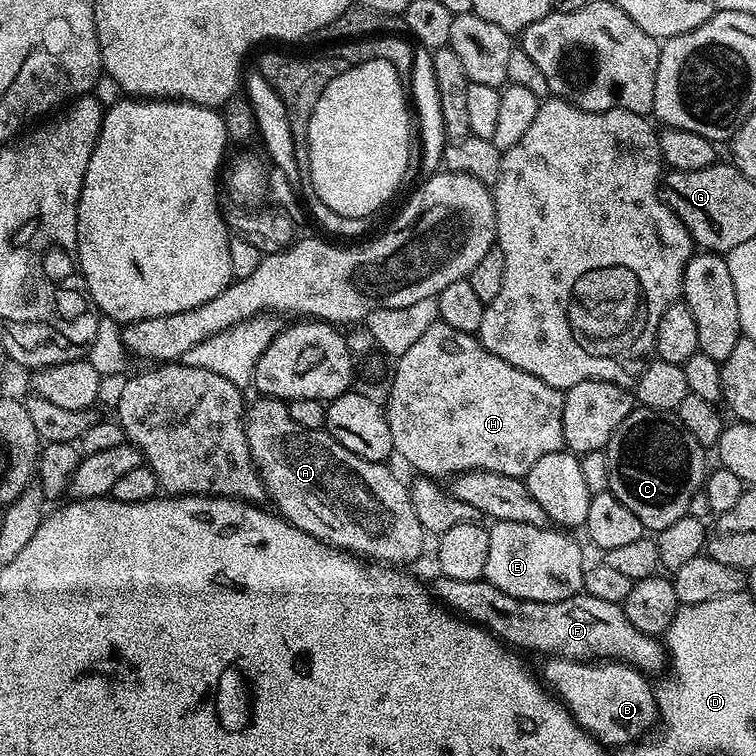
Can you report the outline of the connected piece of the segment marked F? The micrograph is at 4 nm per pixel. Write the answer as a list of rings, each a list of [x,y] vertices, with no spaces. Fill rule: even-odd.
[[[441,575],[440,580],[430,584],[430,591],[447,611],[463,618],[471,620],[473,624],[483,625],[492,635],[504,641],[513,649],[529,648],[532,652],[545,652],[548,658],[563,658],[566,660],[579,660],[581,662],[619,662],[629,664],[631,668],[637,668],[642,673],[665,671],[666,648],[657,637],[646,634],[626,618],[623,607],[614,601],[596,598],[587,594],[562,598],[558,602],[530,602],[522,598],[514,598],[498,586],[494,586],[486,579],[459,580]]]

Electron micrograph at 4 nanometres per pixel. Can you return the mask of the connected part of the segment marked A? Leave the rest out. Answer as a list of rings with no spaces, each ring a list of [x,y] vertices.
[[[260,398],[260,401],[253,408],[251,405],[246,412],[244,433],[248,439],[252,459],[256,462],[256,470],[260,473],[260,480],[264,484],[265,493],[269,497],[273,496],[276,499],[276,505],[274,505],[275,511],[283,516],[288,523],[293,524],[295,528],[302,530],[306,534],[310,534],[314,538],[318,538],[323,544],[330,544],[333,548],[343,548],[345,552],[351,552],[353,556],[359,556],[381,566],[408,566],[404,564],[418,559],[423,554],[426,533],[422,522],[418,522],[418,514],[414,514],[414,506],[408,493],[409,485],[407,483],[403,484],[387,468],[389,466],[387,463],[379,460],[367,460],[358,454],[354,454],[354,450],[346,450],[346,446],[342,446],[342,442],[335,440],[327,430],[306,430],[306,426],[298,426],[298,422],[294,422],[294,418],[290,418],[290,410],[287,403],[283,400]]]

